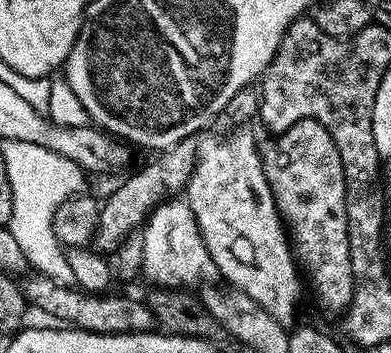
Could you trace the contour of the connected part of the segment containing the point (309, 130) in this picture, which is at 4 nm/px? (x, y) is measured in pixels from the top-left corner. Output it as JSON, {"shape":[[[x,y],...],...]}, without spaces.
{"shape":[[[304,118],[294,126],[273,138],[270,146],[261,150],[264,175],[270,184],[278,213],[288,230],[292,242],[292,252],[297,264],[310,276],[314,293],[326,309],[349,310],[354,298],[354,272],[350,258],[350,236],[348,235],[348,214],[345,211],[344,165],[340,151],[333,142],[332,135],[316,119]]]}

